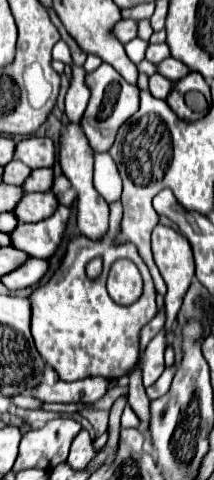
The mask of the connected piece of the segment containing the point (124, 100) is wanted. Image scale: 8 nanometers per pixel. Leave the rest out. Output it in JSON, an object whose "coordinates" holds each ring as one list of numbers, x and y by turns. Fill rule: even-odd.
{"coordinates":[[102,62,102,66,98,70,94,70,86,76,86,84,90,88,90,102,88,102,88,108,86,108,80,124,82,124,82,130,84,130,90,146,94,148,94,152,108,152,110,146,114,144,118,128,138,110,140,90,136,86,128,84,122,76,118,76,116,70,110,68,110,64,106,64,106,62]]}

